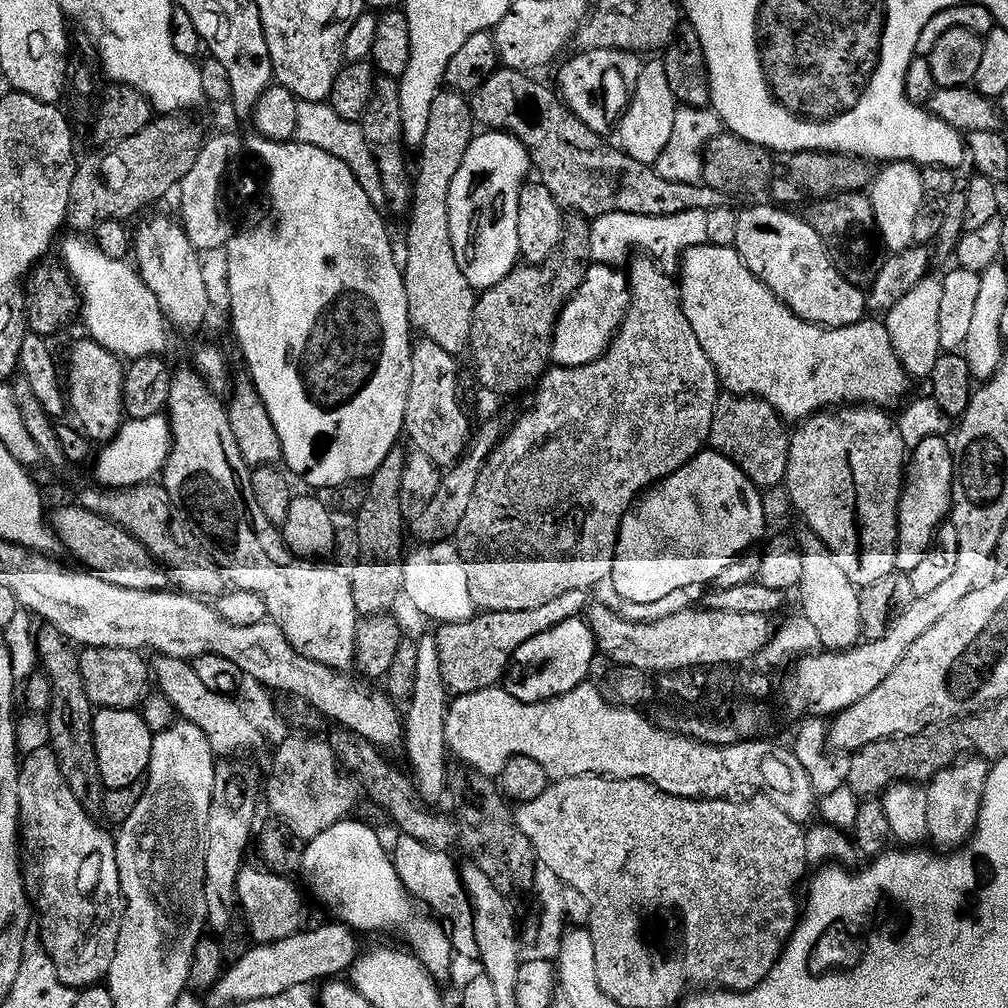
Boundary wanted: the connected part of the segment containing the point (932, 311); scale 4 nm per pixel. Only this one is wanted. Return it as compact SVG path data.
M929 276L914 286L900 302L885 315L884 325L891 336L891 344L898 354L899 362L913 379L929 379L934 365L942 354L939 337L939 311L942 308L943 281Z

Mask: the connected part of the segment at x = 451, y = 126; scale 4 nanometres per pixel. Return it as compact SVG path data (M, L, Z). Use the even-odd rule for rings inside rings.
M442 90L434 98L434 106L430 106L430 126L426 130L426 138L421 142L418 155L420 155L420 169L414 172L414 187L412 190L412 207L410 209L410 217L412 221L408 224L408 261L405 259L402 264L402 275L404 277L404 285L406 286L406 302L408 303L408 316L412 319L412 327L419 333L421 337L430 342L436 342L438 346L442 346L442 350L446 350L455 357L461 355L460 352L467 353L472 343L472 323L474 322L474 306L478 299L477 289L470 286L470 282L466 282L466 274L462 274L462 266L458 266L458 258L454 254L454 242L450 238L450 208L448 199L450 198L450 182L454 182L454 174L458 174L458 166L462 166L462 158L466 158L466 150L472 145L474 139L474 121L472 118L472 106L467 95L453 92L451 90Z

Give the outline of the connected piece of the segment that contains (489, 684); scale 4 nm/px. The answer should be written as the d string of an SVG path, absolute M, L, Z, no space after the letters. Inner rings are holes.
M585 589L570 590L570 594L562 594L546 602L546 606L538 606L538 610L522 610L521 612L484 612L472 617L461 624L441 624L435 629L441 674L449 693L456 696L474 694L478 690L495 688L503 681L508 665L512 663L512 656L523 644L530 642L530 638L538 638L546 630L558 626L567 620L575 620L589 607L589 593Z

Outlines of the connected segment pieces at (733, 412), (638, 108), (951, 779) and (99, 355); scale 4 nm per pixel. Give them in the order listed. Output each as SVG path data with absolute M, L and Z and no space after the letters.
M721 395L714 410L714 422L712 423L711 447L721 452L727 460L734 462L754 482L757 488L767 490L776 488L788 479L788 459L790 458L790 428L784 417L778 415L774 406L770 406L764 400L756 396Z
M660 58L643 65L638 74L638 86L632 95L632 101L624 112L618 125L619 147L623 148L630 158L643 164L655 165L656 160L666 150L670 142L670 133L674 131L674 114L678 107L674 94L670 90L670 82L666 78L664 61Z
M972 754L967 758L957 759L956 763L942 770L934 779L927 781L930 802L928 834L931 843L941 844L944 847L941 849L948 850L953 846L967 845L971 841L982 810L989 771L989 761Z
M91 338L83 339L73 346L72 353L68 356L66 400L70 405L70 412L76 415L76 420L81 424L79 427L85 436L97 445L103 446L119 434L126 419L124 414L124 373L126 368L121 357L115 356L110 350L106 350L98 341Z

